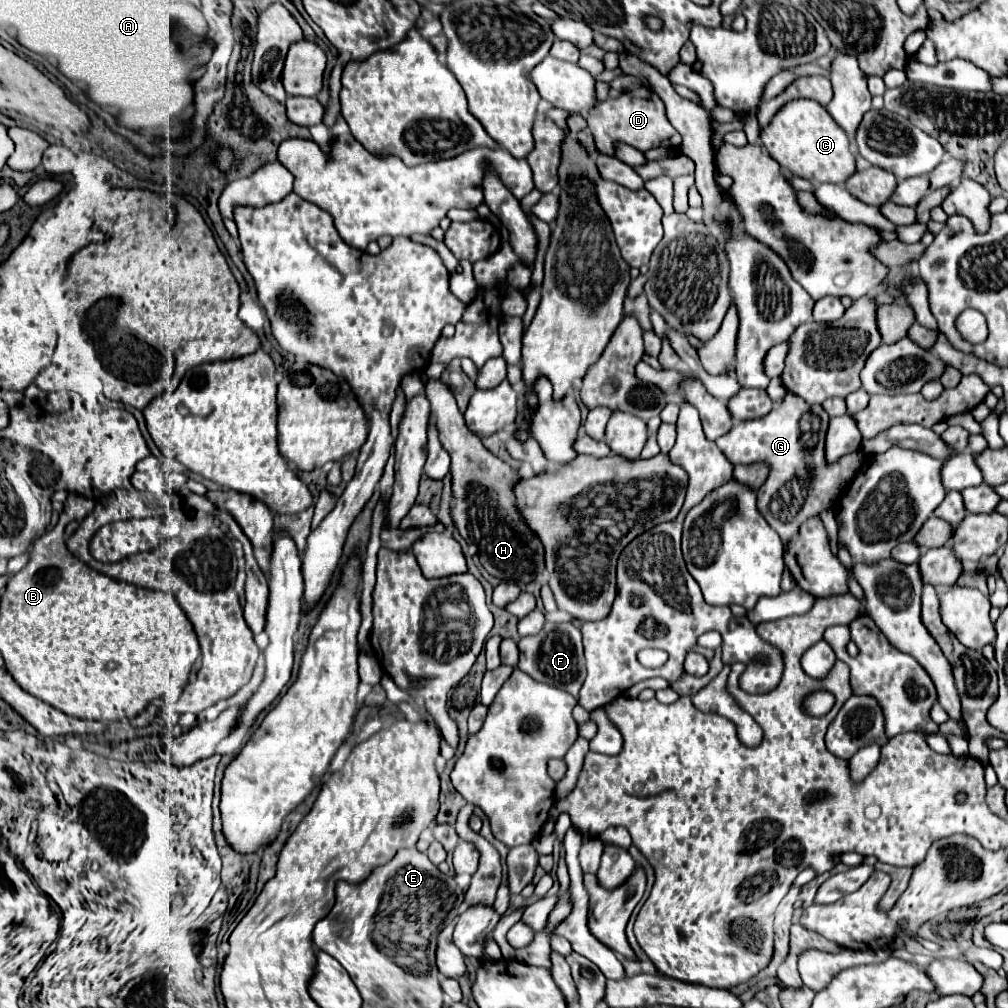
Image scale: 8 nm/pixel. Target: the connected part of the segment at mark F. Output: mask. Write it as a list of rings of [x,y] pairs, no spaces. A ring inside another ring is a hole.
[[[545,623],[541,633],[533,637],[521,637],[517,643],[519,647],[519,669],[525,671],[535,681],[547,683],[551,687],[559,687],[579,699],[579,689],[585,681],[585,659],[583,659],[583,645],[581,633],[571,623]]]

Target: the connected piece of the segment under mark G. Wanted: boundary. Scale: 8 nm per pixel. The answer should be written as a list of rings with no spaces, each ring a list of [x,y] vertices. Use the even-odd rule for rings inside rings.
[[[787,393],[783,403],[769,415],[739,423],[733,427],[733,431],[729,431],[729,435],[715,441],[729,463],[765,463],[769,467],[769,477],[757,491],[757,507],[767,523],[779,533],[783,545],[797,537],[799,527],[809,517],[817,517],[833,507],[841,487],[853,479],[865,461],[865,455],[855,451],[835,463],[827,463],[827,423],[829,415],[821,411],[821,405],[807,405],[805,401],[797,399],[797,395]]]

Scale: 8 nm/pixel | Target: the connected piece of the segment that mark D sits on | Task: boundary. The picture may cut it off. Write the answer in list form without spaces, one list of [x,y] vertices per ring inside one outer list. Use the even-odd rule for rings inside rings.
[[[646,88],[627,91],[625,94],[623,92],[617,99],[607,99],[599,103],[597,111],[591,111],[587,115],[587,121],[589,121],[587,125],[593,137],[593,143],[597,151],[603,155],[615,155],[617,143],[631,145],[639,149],[641,153],[653,147],[677,149],[681,145],[681,135],[677,135],[673,125],[669,125],[669,121],[665,119],[665,107],[661,99],[656,93],[649,92],[649,89],[646,90]]]

